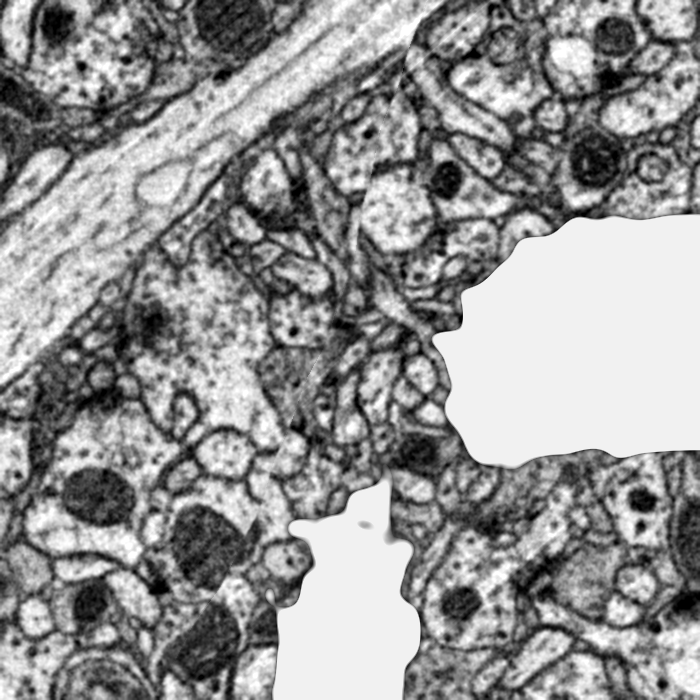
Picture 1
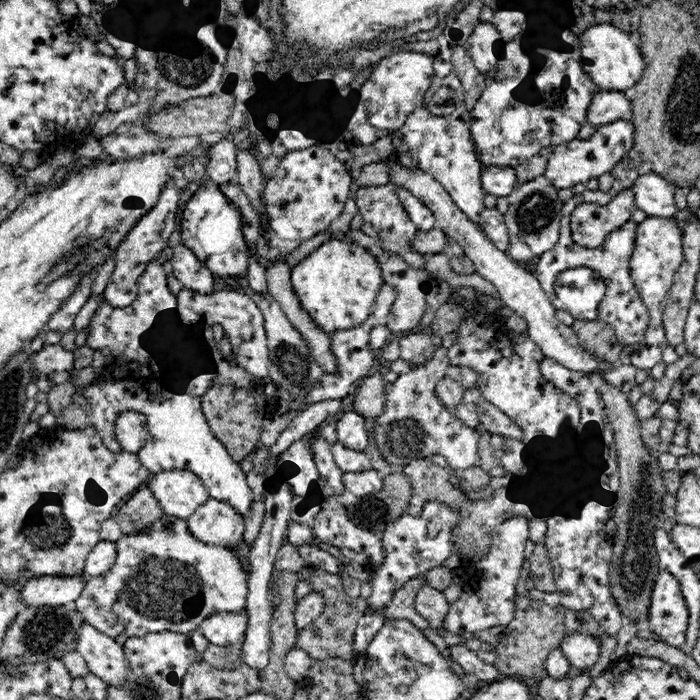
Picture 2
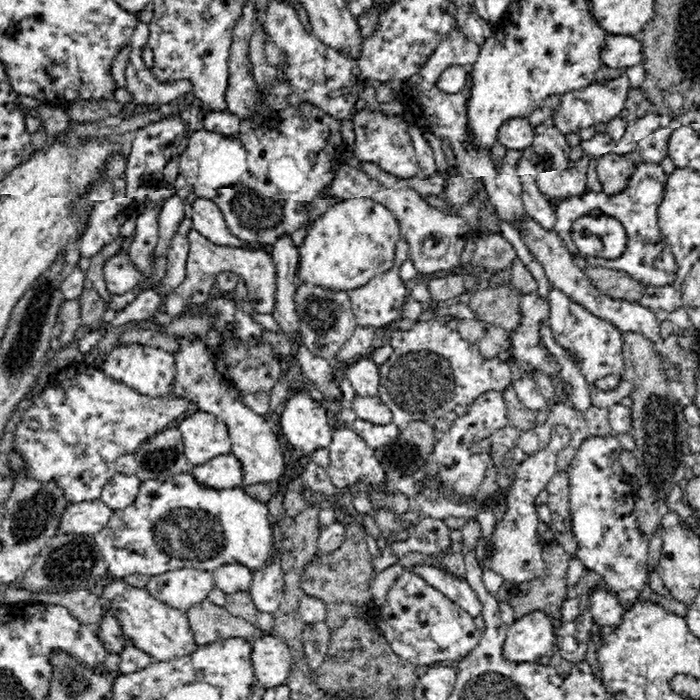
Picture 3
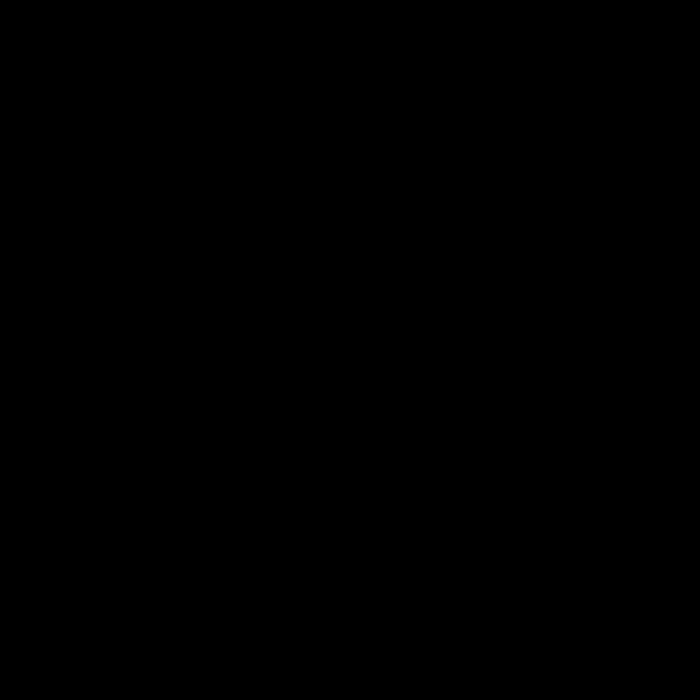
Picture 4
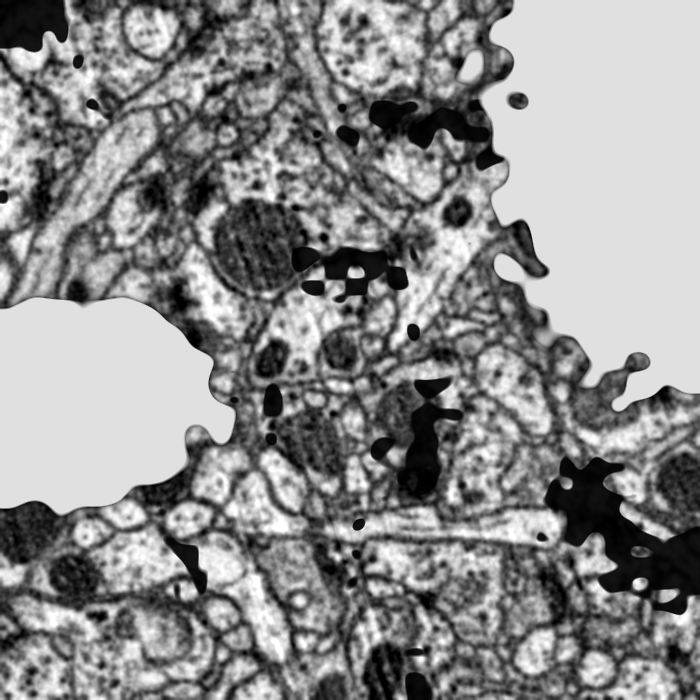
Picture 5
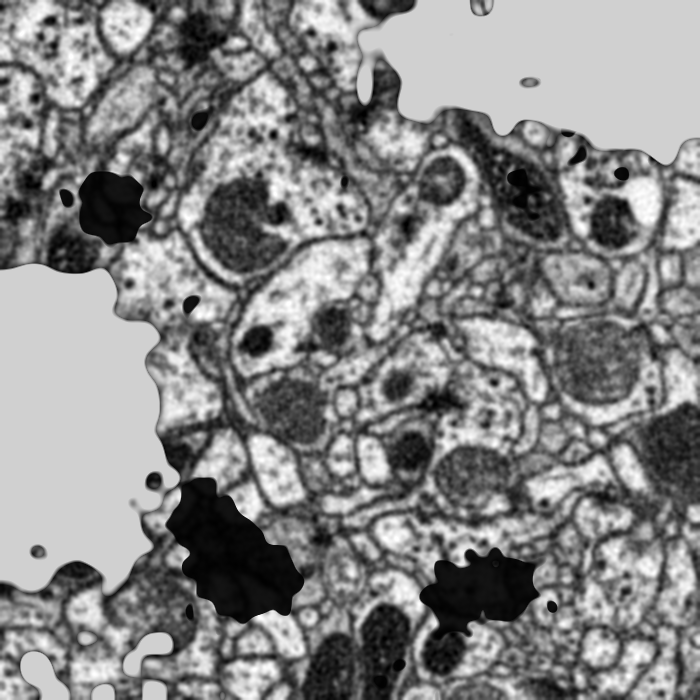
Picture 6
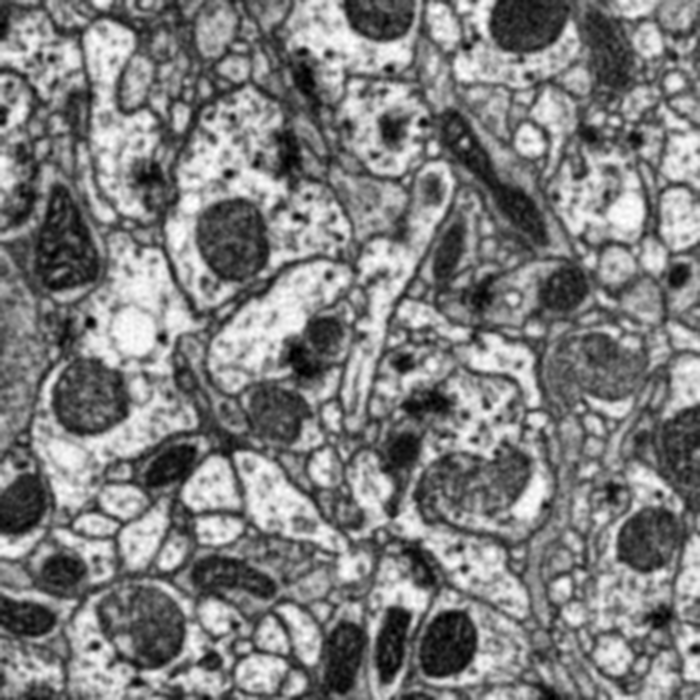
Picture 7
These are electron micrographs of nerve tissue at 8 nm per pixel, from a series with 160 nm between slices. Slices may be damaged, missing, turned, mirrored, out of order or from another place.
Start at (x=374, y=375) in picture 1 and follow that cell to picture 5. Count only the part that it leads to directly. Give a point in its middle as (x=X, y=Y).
(x=290, y=487)

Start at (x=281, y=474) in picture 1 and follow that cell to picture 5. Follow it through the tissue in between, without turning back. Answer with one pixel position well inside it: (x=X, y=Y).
(x=188, y=518)

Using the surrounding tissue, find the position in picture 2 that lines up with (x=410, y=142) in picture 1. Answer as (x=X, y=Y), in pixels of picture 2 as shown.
(x=349, y=200)

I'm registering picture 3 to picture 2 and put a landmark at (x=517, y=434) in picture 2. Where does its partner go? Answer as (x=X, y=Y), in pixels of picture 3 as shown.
(x=538, y=382)

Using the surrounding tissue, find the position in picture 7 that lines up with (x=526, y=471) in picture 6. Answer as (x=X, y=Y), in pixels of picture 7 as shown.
(x=536, y=463)

